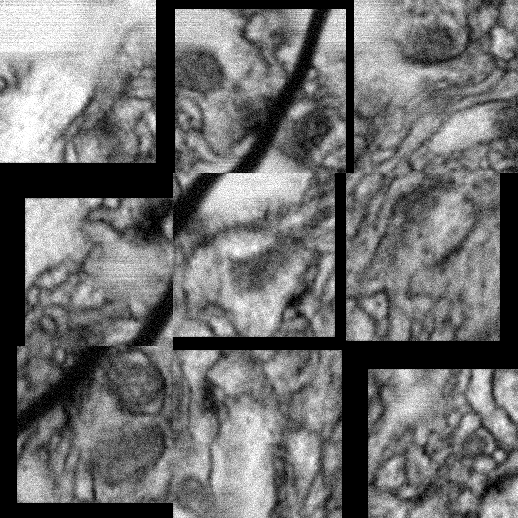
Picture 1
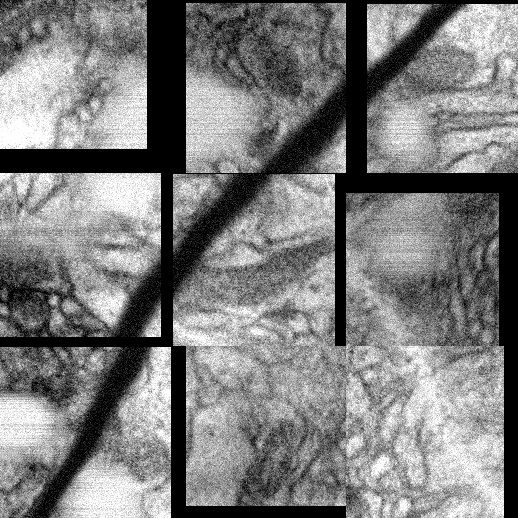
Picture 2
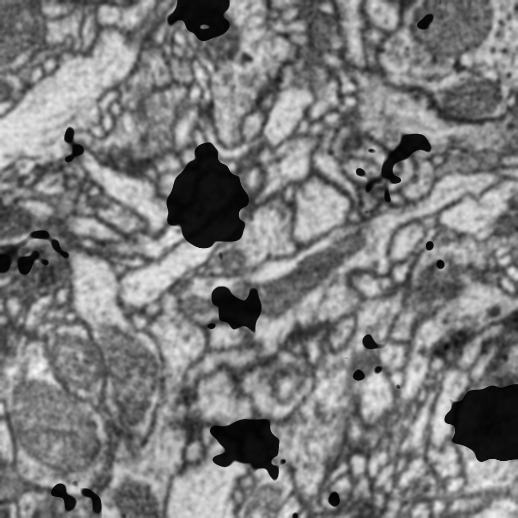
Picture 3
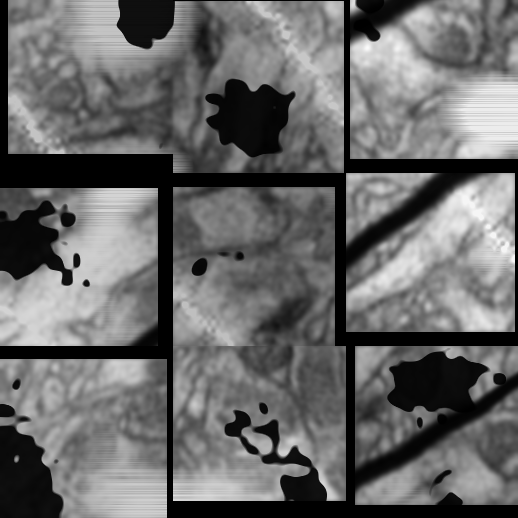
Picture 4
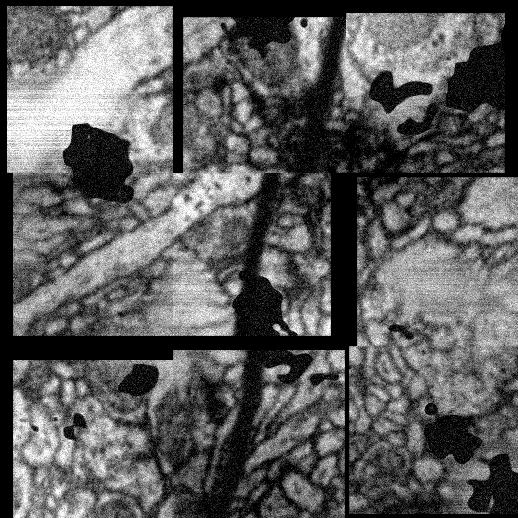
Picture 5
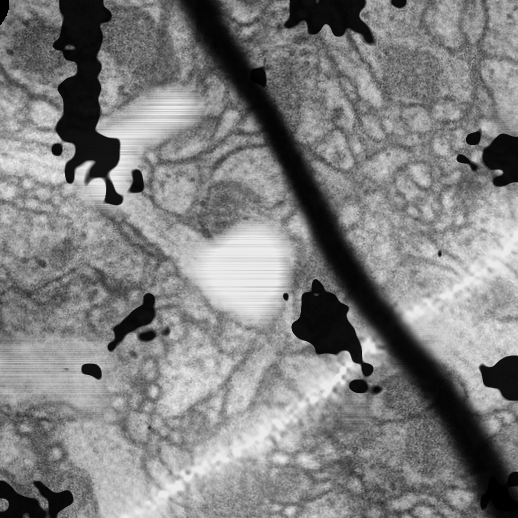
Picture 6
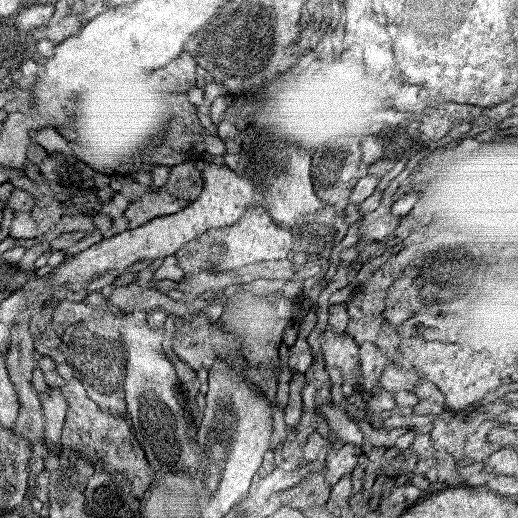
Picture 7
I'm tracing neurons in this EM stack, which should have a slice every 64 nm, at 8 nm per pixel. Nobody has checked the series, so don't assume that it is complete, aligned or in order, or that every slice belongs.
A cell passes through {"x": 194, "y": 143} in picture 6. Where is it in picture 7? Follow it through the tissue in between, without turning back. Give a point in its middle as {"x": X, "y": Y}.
{"x": 366, "y": 187}

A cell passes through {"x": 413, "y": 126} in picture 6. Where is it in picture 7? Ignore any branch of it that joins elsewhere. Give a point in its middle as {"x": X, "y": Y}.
{"x": 445, "y": 468}

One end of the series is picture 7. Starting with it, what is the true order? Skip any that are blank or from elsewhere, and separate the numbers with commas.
7, 5, 4, 1, 3, 2, 6

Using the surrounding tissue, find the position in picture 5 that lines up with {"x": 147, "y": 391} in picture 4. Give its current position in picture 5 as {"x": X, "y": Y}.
{"x": 509, "y": 236}

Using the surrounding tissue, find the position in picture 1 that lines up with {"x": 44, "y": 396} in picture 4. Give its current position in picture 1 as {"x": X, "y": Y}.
{"x": 355, "y": 184}

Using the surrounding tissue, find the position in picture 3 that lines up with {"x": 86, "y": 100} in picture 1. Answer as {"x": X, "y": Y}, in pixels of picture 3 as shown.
{"x": 130, "y": 70}

